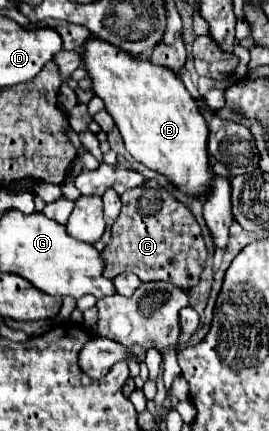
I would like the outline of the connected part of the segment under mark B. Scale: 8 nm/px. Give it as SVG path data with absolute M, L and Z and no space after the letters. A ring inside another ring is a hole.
M98 38L86 42L82 58L92 78L92 90L104 100L132 158L164 174L184 194L206 198L214 178L206 148L208 124L182 80L172 70L152 64L148 58L120 52L116 46Z

